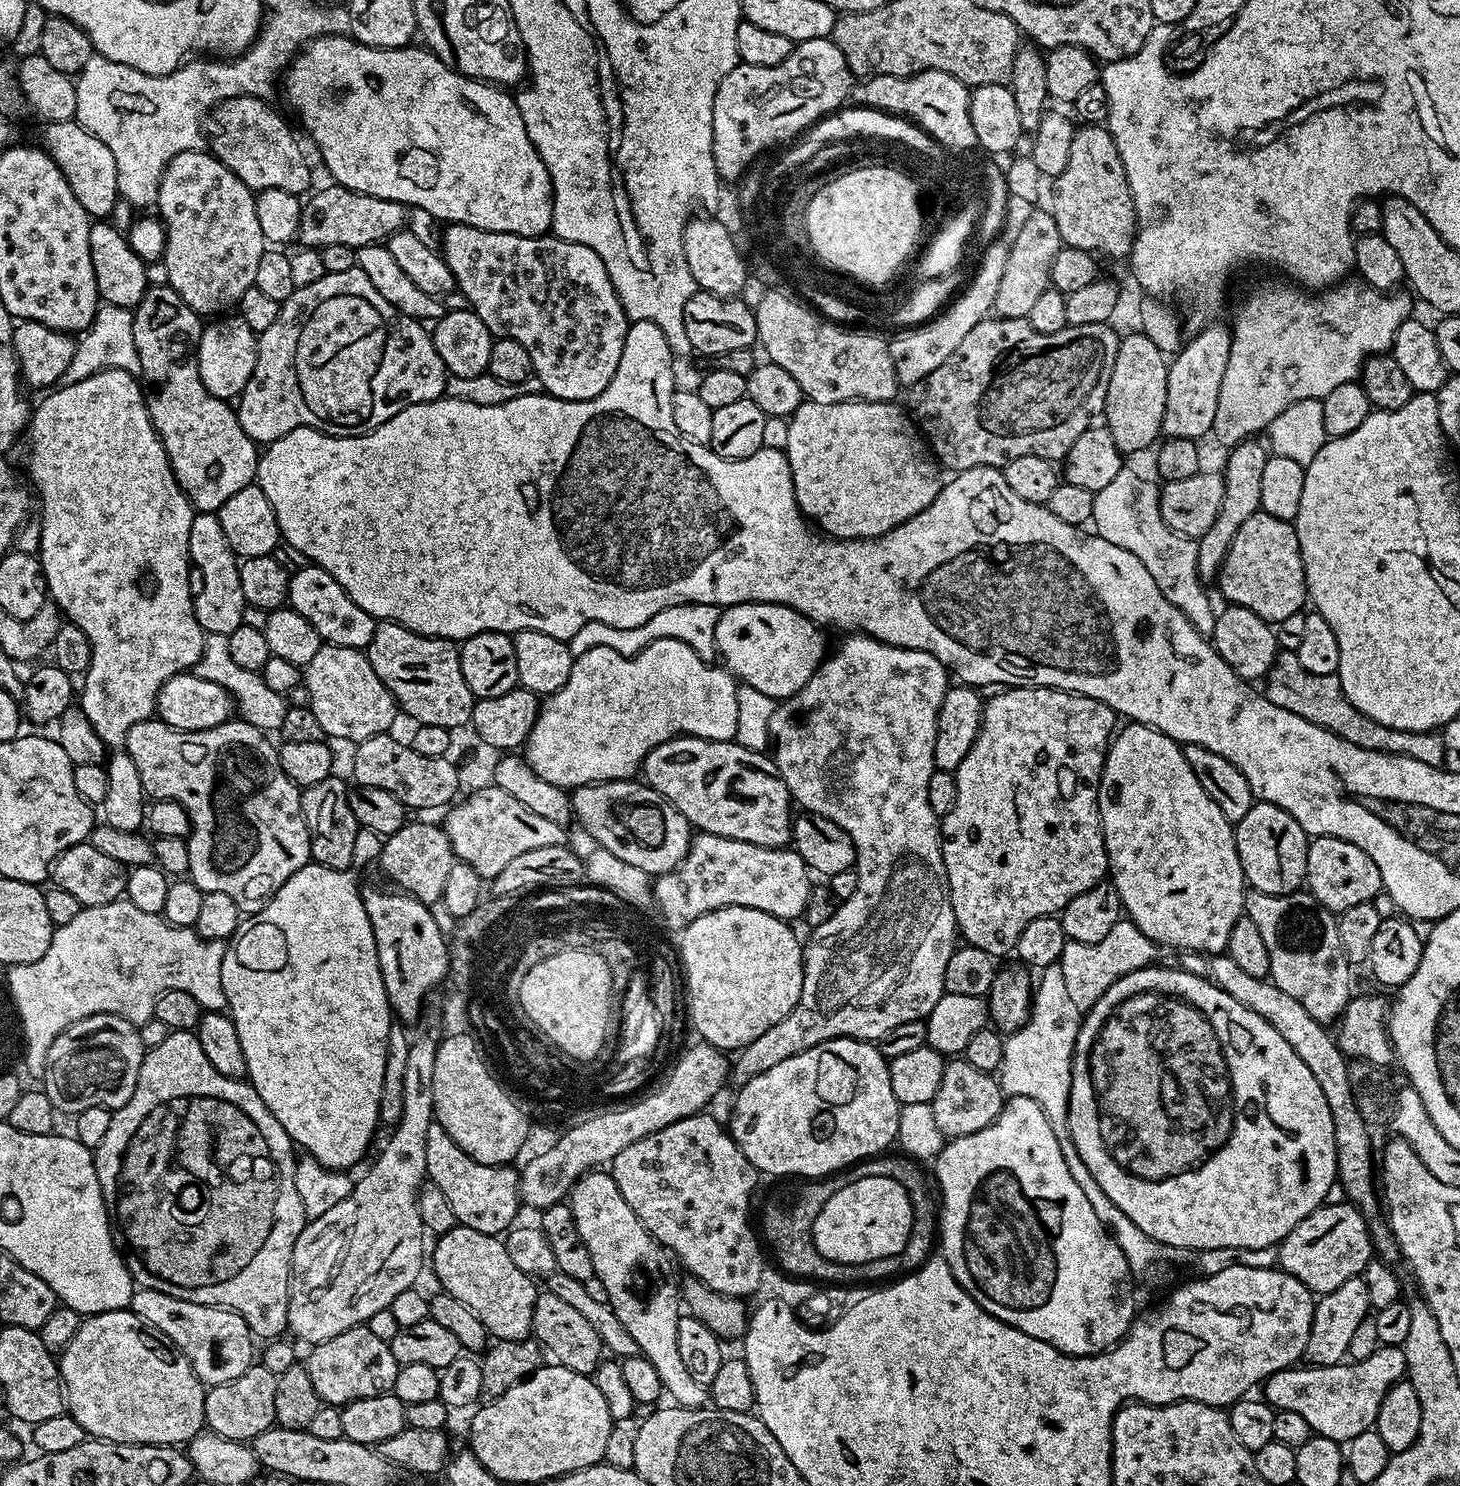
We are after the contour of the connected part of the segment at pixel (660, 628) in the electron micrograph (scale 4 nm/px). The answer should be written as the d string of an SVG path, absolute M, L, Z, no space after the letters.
M683 604L682 606L670 606L666 610L658 610L650 622L642 622L642 626L633 628L611 628L602 622L590 622L578 630L566 641L568 648L572 651L573 657L586 654L586 650L594 650L598 646L606 646L610 650L618 650L618 654L623 656L633 656L636 652L641 652L650 642L661 640L662 638L674 638L678 642L686 642L694 654L698 654L709 662L715 661L716 656L716 632L720 628L720 613L722 611L719 604Z

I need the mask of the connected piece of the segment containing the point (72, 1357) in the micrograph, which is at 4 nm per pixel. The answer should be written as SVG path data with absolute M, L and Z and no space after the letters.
M121 1310L119 1312L100 1312L97 1316L89 1316L81 1319L78 1326L78 1334L70 1338L70 1342L64 1347L59 1357L60 1378L64 1385L64 1399L66 1401L67 1415L72 1416L82 1426L89 1437L98 1440L109 1440L119 1444L163 1444L165 1446L184 1446L188 1441L200 1435L205 1427L204 1422L204 1394L205 1385L200 1383L194 1374L190 1362L179 1352L176 1345L167 1339L161 1338L149 1325L145 1324L135 1312Z

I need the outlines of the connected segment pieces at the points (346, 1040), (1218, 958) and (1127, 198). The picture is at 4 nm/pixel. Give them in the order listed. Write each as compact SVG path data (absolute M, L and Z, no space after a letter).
M309 862L269 898L267 906L261 912L251 913L249 920L252 921L249 924L247 921L236 935L227 941L222 958L222 990L228 999L227 1011L238 1030L238 1042L242 1042L242 1054L246 1054L247 1079L252 1089L256 1091L258 1098L262 1098L262 1102L266 1102L270 1114L278 1118L282 1130L286 1130L297 1149L304 1148L300 1150L312 1156L319 1164L337 1170L352 1170L367 1154L368 1147L372 1144L372 1135L380 1124L382 1082L386 1074L388 1039L394 1023L392 1005L388 1002L386 986L382 982L382 970L378 966L374 930L366 914L361 889L356 889L356 880L352 875L351 871L339 872Z
M1216 954L1209 960L1212 960L1208 964L1209 970L1212 971L1210 976L1216 985L1222 990L1226 990L1226 994L1230 994L1230 998L1234 998L1234 1002L1242 1002L1242 1006L1246 1010L1254 1010L1256 1016L1266 1018L1266 1022L1270 1022L1273 1032L1277 1032L1280 1039L1290 1042L1290 1050L1294 1050L1294 1054L1298 1054L1298 1058L1302 1058L1302 1062L1306 1062L1306 1066L1310 1066L1312 1080L1318 1082L1318 1086L1322 1086L1322 1094L1326 1094L1326 1102L1330 1102L1330 1118L1334 1118L1338 1183L1343 1188L1343 1195L1355 1204L1365 1217L1372 1218L1372 1215L1379 1208L1381 1211L1382 1208L1381 1201L1378 1199L1378 1164L1377 1161L1376 1164L1372 1161L1372 1136L1368 1133L1371 1132L1370 1125L1362 1118L1362 1114L1358 1114L1358 1106L1354 1102L1354 1094L1350 1090L1348 1060L1339 1044L1336 1043L1335 1035L1325 1025L1310 1018L1309 1012L1296 999L1290 998L1290 994L1286 994L1286 990L1278 990L1278 986L1272 983L1271 979L1253 978L1251 974L1244 973L1234 963L1234 958L1230 958L1227 954Z
M1084 124L1076 128L1070 142L1066 170L1055 177L1050 211L1061 241L1069 248L1104 256L1127 257L1138 231L1136 207L1130 194L1126 170L1118 146L1107 127Z

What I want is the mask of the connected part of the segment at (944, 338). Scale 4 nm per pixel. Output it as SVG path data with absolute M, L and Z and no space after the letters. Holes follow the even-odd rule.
M992 242L987 245L984 257L980 260L980 269L976 272L976 277L968 284L968 289L964 293L957 295L939 314L932 317L931 320L919 325L908 326L896 337L888 340L888 349L890 358L894 362L897 381L901 385L909 384L915 386L921 380L925 380L954 350L958 350L958 345L962 343L962 338L978 326L994 306L994 294L998 294L998 282L1002 282L1002 270L1006 270L1006 258L1008 257L1008 244L1002 242ZM960 296L960 297L959 297Z

